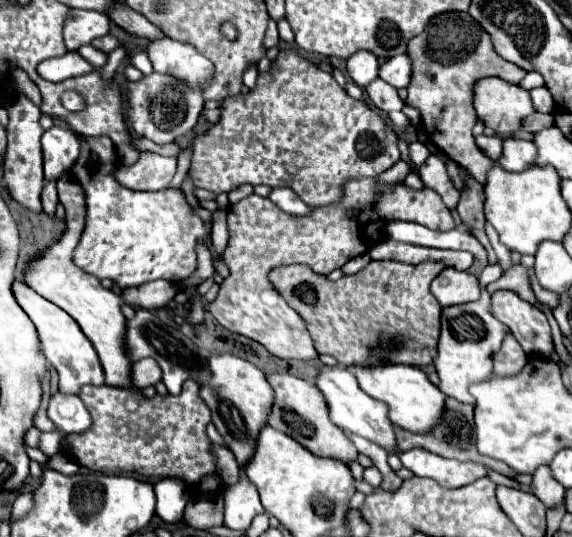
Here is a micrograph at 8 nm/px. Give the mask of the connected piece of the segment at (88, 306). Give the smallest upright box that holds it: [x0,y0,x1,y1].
[24,174,136,390]

